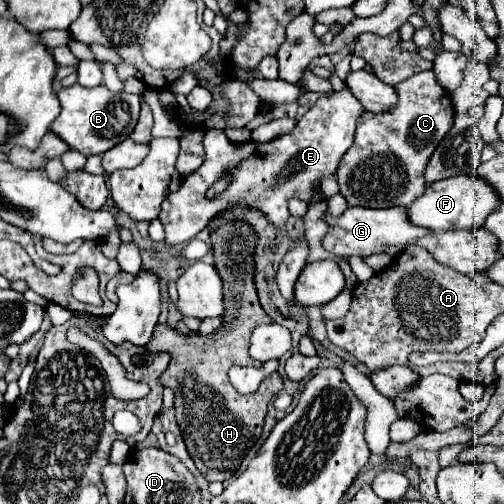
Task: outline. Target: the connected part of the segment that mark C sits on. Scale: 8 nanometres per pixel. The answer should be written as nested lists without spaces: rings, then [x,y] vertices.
[[[432,70],[418,72],[396,84],[398,106],[386,114],[366,112],[358,120],[356,140],[344,154],[336,180],[348,206],[392,208],[408,206],[426,190],[426,164],[454,124],[454,106],[450,94],[438,84]]]

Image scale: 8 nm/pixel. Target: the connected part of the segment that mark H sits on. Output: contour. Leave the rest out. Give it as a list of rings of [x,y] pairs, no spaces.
[[[240,222],[222,226],[220,230],[216,230],[212,234],[212,252],[214,252],[214,260],[216,260],[216,270],[218,270],[218,274],[224,282],[226,328],[220,328],[212,338],[206,338],[206,336],[200,336],[200,334],[184,336],[182,332],[170,328],[168,324],[156,324],[152,340],[148,342],[150,352],[170,352],[170,356],[172,356],[170,366],[160,376],[160,384],[170,386],[174,390],[176,418],[178,418],[186,448],[188,448],[196,468],[204,474],[204,478],[208,482],[226,482],[226,480],[232,478],[232,474],[238,470],[238,466],[242,464],[248,450],[258,442],[258,438],[262,434],[262,424],[264,424],[264,416],[266,416],[266,408],[268,408],[270,400],[284,388],[282,378],[264,378],[260,382],[260,388],[254,394],[238,394],[236,388],[228,380],[228,370],[234,364],[256,366],[256,368],[260,366],[256,360],[252,360],[248,356],[250,336],[252,336],[252,330],[256,326],[272,322],[272,318],[262,310],[262,306],[258,302],[258,296],[256,296],[254,282],[252,282],[252,276],[254,276],[254,264],[252,264],[254,246],[256,246],[256,234],[246,224],[240,224]]]

